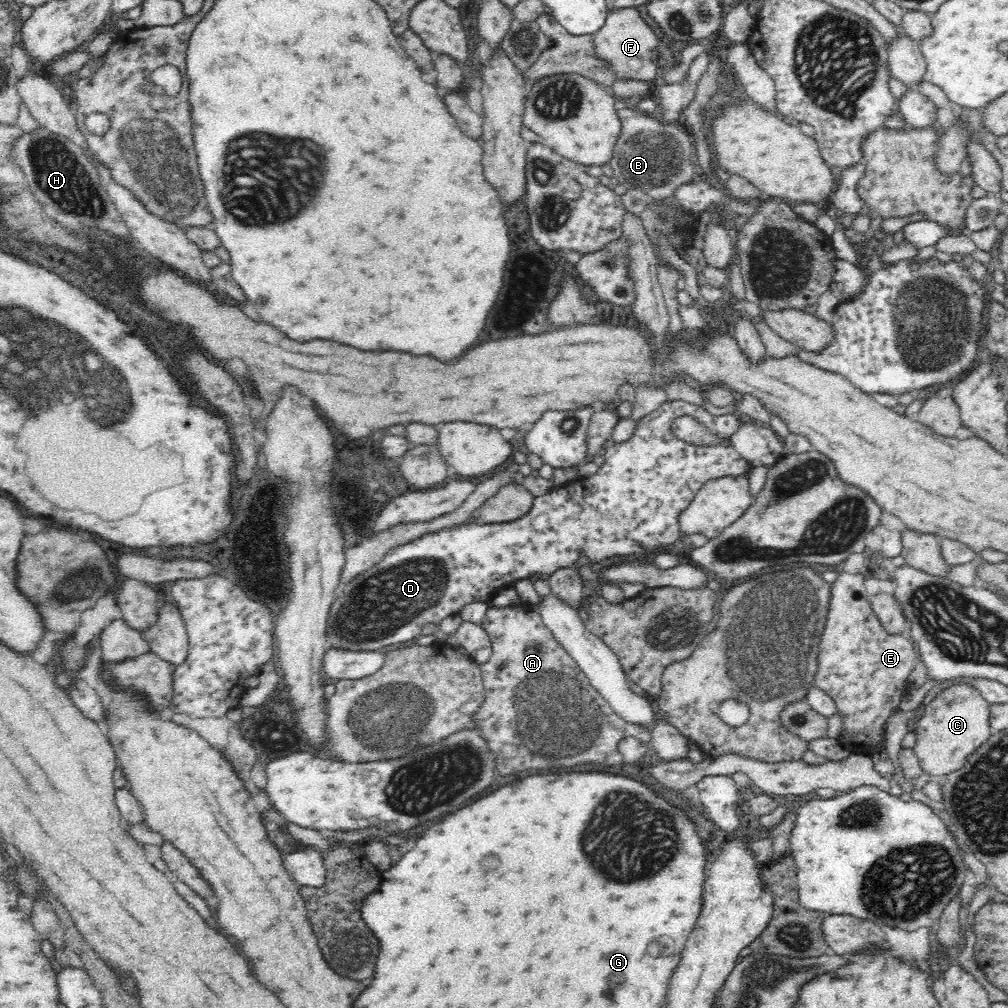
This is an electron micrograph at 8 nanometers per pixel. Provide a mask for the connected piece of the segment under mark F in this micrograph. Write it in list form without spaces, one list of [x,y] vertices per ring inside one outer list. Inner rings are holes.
[[[636,5],[608,9],[604,24],[593,34],[594,50],[598,58],[608,60],[608,66],[620,80],[648,80],[652,83],[661,73],[661,64],[656,59],[658,38],[654,30],[640,16]]]

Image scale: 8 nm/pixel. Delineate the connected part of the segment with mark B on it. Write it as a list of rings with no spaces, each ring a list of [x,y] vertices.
[[[618,103],[617,114],[621,129],[609,160],[614,169],[613,177],[628,190],[639,189],[646,196],[651,196],[651,200],[667,201],[677,184],[692,180],[696,173],[691,159],[694,146],[691,145],[684,127],[665,123],[659,116],[644,116],[644,112],[637,108],[627,108],[621,103]]]

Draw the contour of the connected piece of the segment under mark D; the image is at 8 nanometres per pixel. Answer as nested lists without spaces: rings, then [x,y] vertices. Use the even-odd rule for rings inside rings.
[[[666,400],[666,402],[660,404],[656,410],[636,420],[636,428],[634,428],[632,436],[630,436],[626,442],[620,442],[620,444],[614,443],[613,446],[604,448],[601,456],[599,456],[604,460],[604,464],[600,464],[600,467],[592,476],[588,476],[588,478],[576,478],[558,488],[552,488],[551,491],[543,496],[534,497],[529,511],[525,516],[518,518],[518,520],[493,524],[484,523],[483,525],[469,521],[450,531],[441,531],[418,538],[418,540],[414,540],[411,544],[404,544],[404,546],[388,552],[376,566],[356,576],[356,578],[341,591],[340,596],[334,599],[334,602],[331,604],[327,636],[332,646],[346,650],[378,651],[383,646],[388,646],[389,644],[398,644],[398,642],[406,642],[407,640],[418,638],[422,628],[424,628],[426,624],[439,625],[444,618],[450,618],[452,615],[458,614],[466,604],[470,604],[471,602],[489,603],[496,593],[502,589],[513,586],[520,579],[530,578],[534,574],[544,574],[547,576],[556,572],[556,570],[560,570],[560,568],[572,566],[574,562],[584,557],[586,557],[586,560],[590,563],[596,562],[596,564],[602,564],[602,562],[612,560],[612,558],[628,558],[628,556],[630,556],[631,559],[636,558],[636,561],[639,562],[642,558],[648,559],[649,556],[655,556],[657,553],[665,550],[666,546],[670,546],[670,544],[674,544],[676,540],[682,538],[681,525],[678,519],[682,512],[688,508],[688,505],[692,502],[692,499],[696,496],[700,488],[703,487],[704,483],[707,483],[708,480],[727,478],[728,476],[744,476],[744,474],[751,472],[751,464],[747,460],[744,460],[734,450],[734,447],[731,446],[731,435],[737,431],[737,428],[740,428],[740,425],[740,415],[735,410],[714,410],[707,403],[698,406],[698,404],[691,404],[690,402],[686,402],[686,400]],[[682,416],[693,418],[698,424],[701,424],[707,432],[719,436],[719,443],[717,445],[700,445],[700,443],[692,443],[692,441],[684,441],[676,437],[674,431],[672,431],[672,424],[674,424],[676,418]]]

